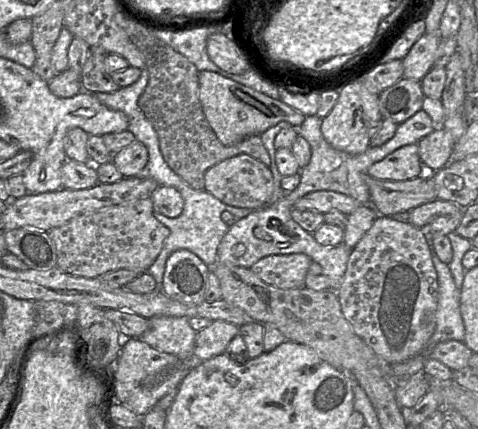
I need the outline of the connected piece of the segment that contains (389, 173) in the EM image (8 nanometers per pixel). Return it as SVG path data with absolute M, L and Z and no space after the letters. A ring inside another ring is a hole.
M418 144L402 146L382 160L372 164L368 175L378 180L403 181L426 173L418 153Z

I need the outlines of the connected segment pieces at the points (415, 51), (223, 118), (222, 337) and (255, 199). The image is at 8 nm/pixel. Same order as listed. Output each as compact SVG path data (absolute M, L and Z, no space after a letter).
M439 30L438 34L425 33L422 35L402 59L403 76L408 79L421 81L433 67L440 41Z
M198 72L199 100L204 115L223 145L233 145L251 135L261 135L281 121L298 128L306 116L280 99L273 99L216 72Z
M221 320L213 321L208 327L197 332L193 354L202 361L221 355L237 335L238 326Z
M248 154L233 156L210 167L204 174L204 182L204 190L221 202L250 210L269 205L269 199L274 191L270 168Z

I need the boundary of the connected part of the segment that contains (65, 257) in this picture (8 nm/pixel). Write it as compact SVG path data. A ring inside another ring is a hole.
M151 198L127 201L92 213L77 216L61 227L50 230L49 235L57 251L57 268L63 272L84 278L97 278L104 273L126 269L143 274L148 271L162 250L170 231L154 216Z

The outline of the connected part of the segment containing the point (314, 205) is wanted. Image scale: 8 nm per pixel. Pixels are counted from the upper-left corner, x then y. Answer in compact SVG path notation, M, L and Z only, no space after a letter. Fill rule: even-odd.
M319 190L299 198L294 203L294 209L318 211L322 214L331 210L337 210L349 215L362 205L363 203L360 201L345 194L329 190Z

